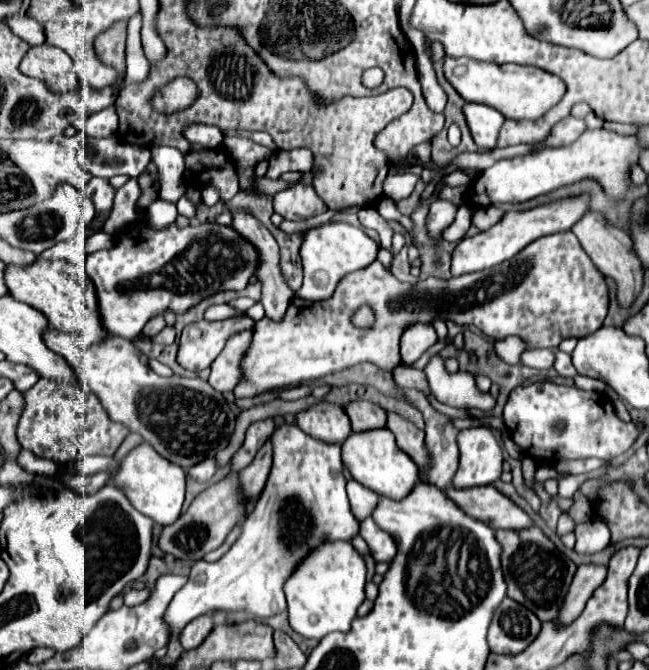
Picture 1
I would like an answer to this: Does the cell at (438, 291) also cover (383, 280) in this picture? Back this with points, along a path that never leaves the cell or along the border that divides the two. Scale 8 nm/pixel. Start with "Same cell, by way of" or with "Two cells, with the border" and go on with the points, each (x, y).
Same cell, by way of (436, 293)

